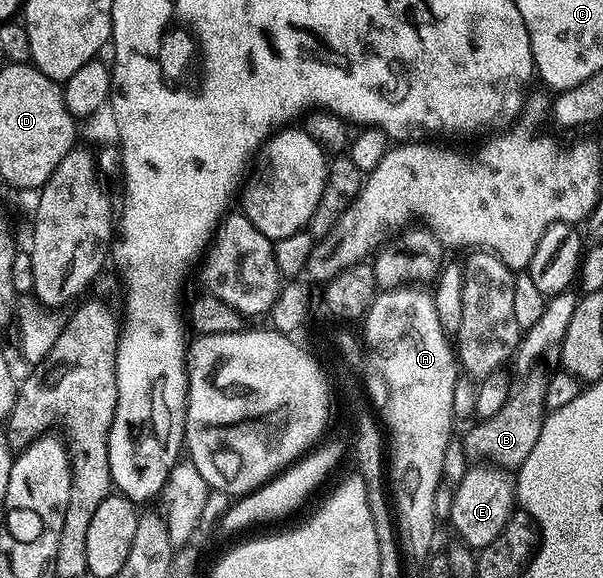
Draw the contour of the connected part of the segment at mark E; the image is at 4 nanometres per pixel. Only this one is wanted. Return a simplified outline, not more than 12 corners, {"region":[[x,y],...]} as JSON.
{"region":[[474,467],[453,492],[450,525],[479,551],[516,504],[514,481]]}

